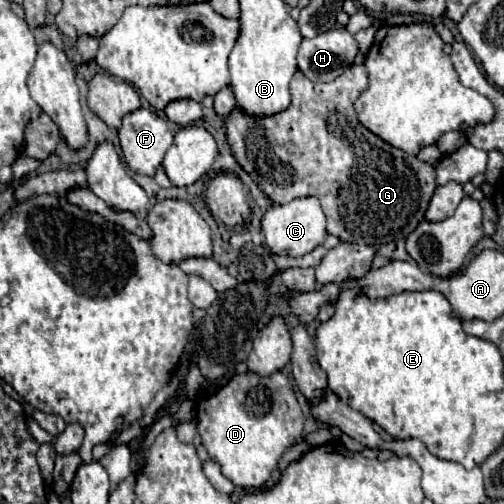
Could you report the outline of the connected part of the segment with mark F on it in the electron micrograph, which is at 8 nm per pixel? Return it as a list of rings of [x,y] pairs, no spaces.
[[[142,107],[142,109],[138,109],[138,111],[130,113],[130,115],[124,115],[122,127],[118,129],[118,137],[120,137],[120,145],[122,145],[122,155],[124,155],[126,163],[128,163],[128,167],[134,173],[152,177],[156,173],[156,169],[160,167],[160,163],[164,159],[164,153],[172,145],[174,133],[172,133],[170,125],[162,117],[158,117],[154,111]]]

